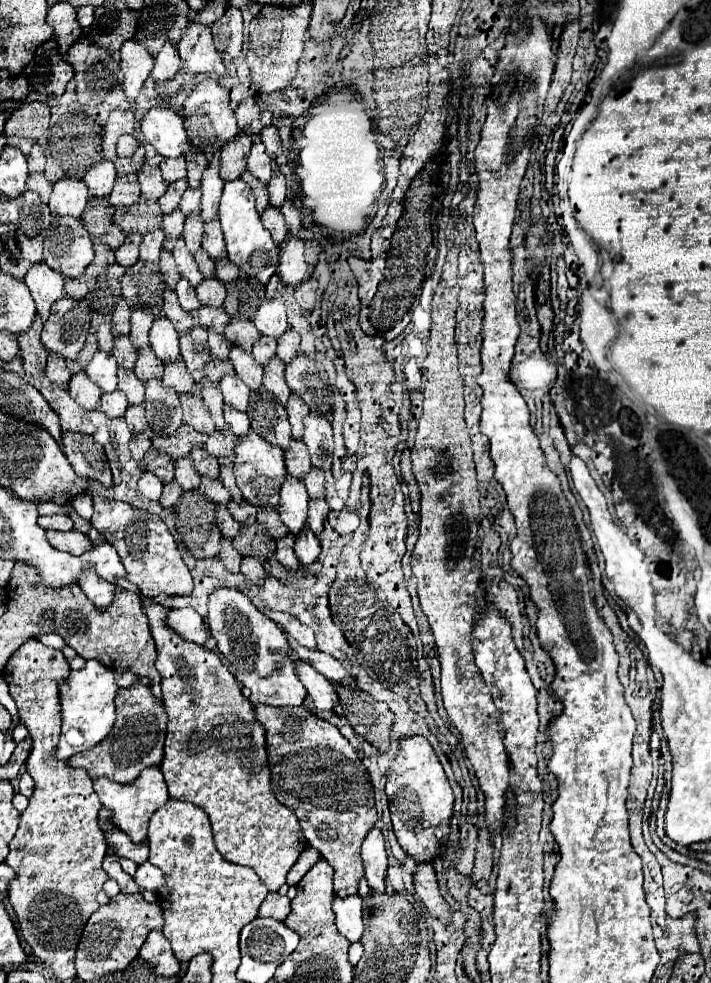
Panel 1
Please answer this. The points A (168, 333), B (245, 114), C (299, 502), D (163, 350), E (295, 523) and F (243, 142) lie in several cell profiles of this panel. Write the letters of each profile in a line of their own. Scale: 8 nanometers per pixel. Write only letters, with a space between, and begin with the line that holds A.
A D
B
C E
F

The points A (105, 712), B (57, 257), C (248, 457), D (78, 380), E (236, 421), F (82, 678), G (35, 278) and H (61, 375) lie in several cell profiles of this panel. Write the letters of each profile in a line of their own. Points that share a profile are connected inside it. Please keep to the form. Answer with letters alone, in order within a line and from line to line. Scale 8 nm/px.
A F
B
C
D
E
G
H

